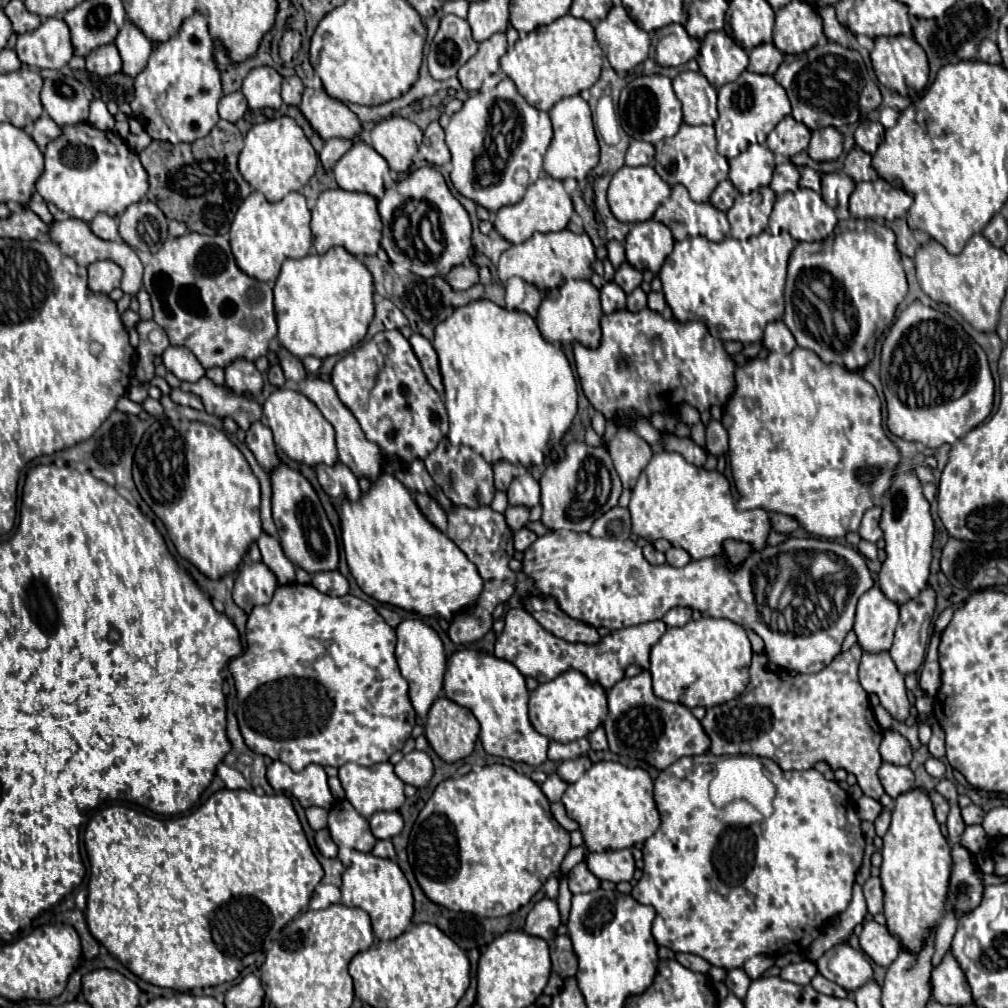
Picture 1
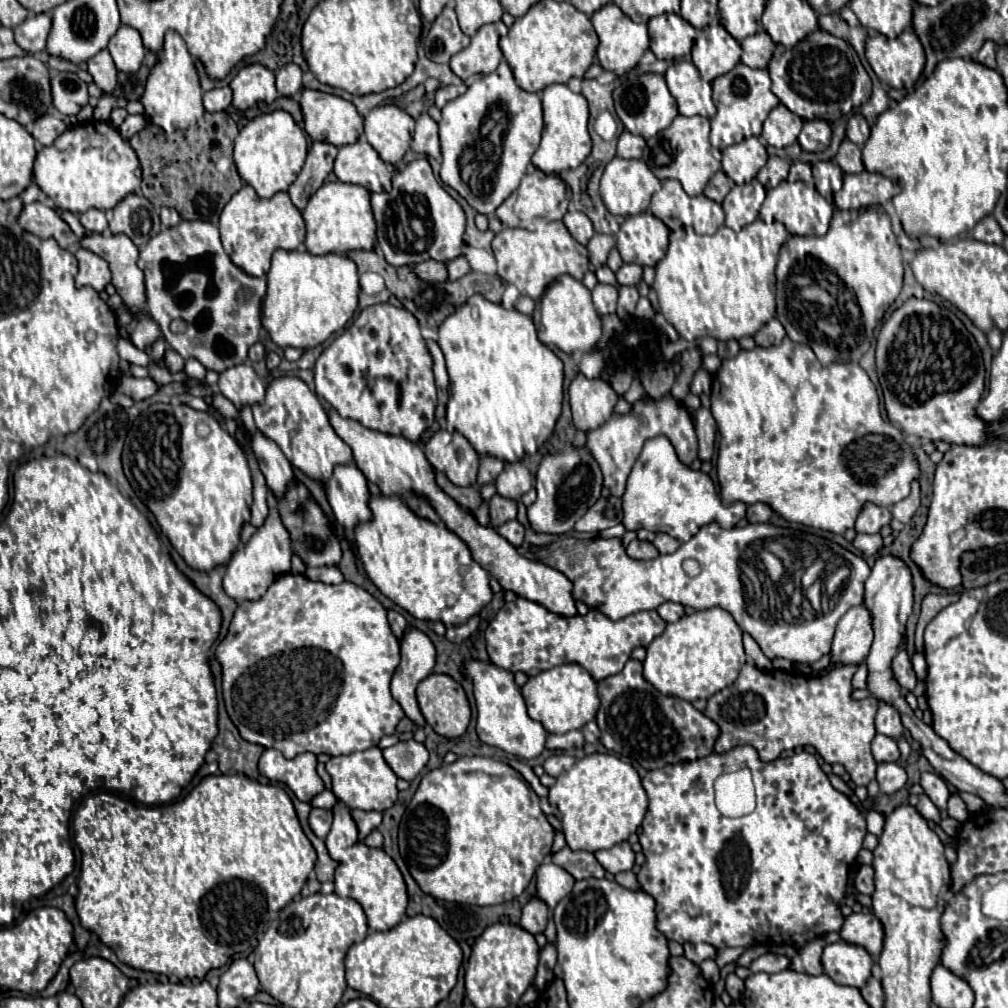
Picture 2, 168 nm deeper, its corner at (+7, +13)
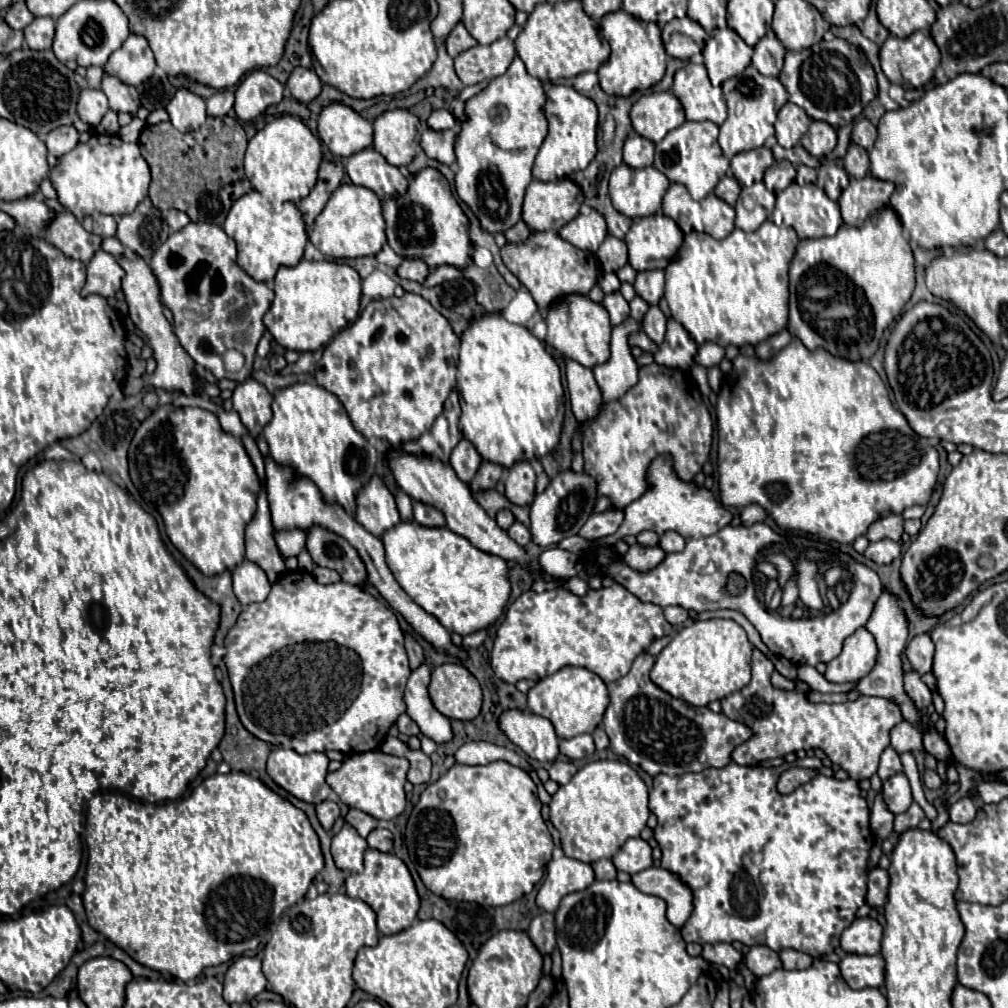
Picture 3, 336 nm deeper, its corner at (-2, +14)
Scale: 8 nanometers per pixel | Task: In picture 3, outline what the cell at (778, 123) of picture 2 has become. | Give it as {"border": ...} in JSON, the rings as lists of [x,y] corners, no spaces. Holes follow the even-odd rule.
{"border":[[[787,102],[779,110],[779,116],[775,122],[775,136],[783,148],[793,148],[807,132],[809,124],[811,124],[811,118],[805,114],[805,110]]]}

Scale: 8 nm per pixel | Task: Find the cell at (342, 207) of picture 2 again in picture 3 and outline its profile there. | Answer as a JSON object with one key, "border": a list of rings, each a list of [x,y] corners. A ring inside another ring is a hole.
{"border":[[[339,186],[331,194],[323,212],[317,216],[315,226],[309,234],[309,242],[319,248],[323,256],[333,260],[375,256],[385,244],[385,220],[381,214],[381,200],[363,186]]]}

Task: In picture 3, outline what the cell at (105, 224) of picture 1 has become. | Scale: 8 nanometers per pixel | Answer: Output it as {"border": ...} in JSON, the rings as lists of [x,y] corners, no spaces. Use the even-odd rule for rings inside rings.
{"border":[[[105,214],[87,216],[87,218],[83,220],[83,226],[85,226],[85,230],[89,230],[91,234],[97,234],[97,236],[101,236],[101,238],[115,236],[115,230],[117,230],[115,218],[113,218],[113,216],[105,216]]]}

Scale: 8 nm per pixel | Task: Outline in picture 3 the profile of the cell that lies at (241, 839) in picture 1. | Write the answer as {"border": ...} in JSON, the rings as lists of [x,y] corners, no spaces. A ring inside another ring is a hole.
{"border":[[[245,772],[213,774],[207,780],[203,780],[187,798],[181,798],[181,802],[173,800],[173,802],[161,802],[161,804],[143,804],[123,794],[99,792],[85,804],[85,818],[87,818],[85,842],[87,842],[87,852],[91,850],[91,864],[87,860],[83,906],[87,912],[89,926],[105,934],[113,944],[125,950],[135,962],[147,968],[153,968],[157,972],[167,972],[179,980],[193,980],[203,972],[203,968],[231,962],[233,958],[241,956],[245,950],[257,948],[267,938],[267,934],[275,930],[283,910],[293,906],[297,900],[305,896],[315,874],[323,868],[319,838],[311,828],[307,816],[299,808],[295,808],[291,802],[277,796],[261,780],[251,778]]]}

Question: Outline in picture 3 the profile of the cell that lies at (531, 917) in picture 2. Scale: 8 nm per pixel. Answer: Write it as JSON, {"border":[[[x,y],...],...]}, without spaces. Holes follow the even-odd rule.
{"border":[[[541,912],[537,918],[533,918],[531,928],[529,928],[527,934],[533,940],[535,948],[543,956],[551,954],[553,948],[555,948],[555,920],[553,920],[553,914]]]}

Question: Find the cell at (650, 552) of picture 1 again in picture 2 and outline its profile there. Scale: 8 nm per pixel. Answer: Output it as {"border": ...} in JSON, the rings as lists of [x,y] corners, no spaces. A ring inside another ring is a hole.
{"border":[[[634,539],[634,541],[626,547],[626,551],[628,551],[628,555],[630,555],[632,559],[656,559],[656,555],[660,555],[658,549],[656,549],[652,543],[640,541],[640,539]]]}

